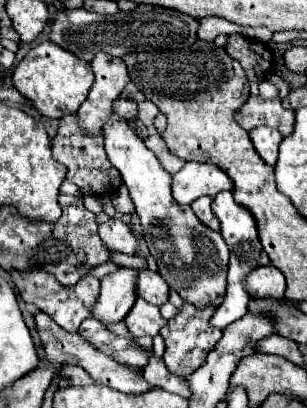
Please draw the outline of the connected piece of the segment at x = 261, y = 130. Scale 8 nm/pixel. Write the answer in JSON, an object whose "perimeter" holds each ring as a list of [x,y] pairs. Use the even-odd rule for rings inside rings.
{"perimeter":[[[255,127],[249,131],[249,137],[251,137],[253,147],[259,153],[259,157],[267,165],[275,165],[277,163],[277,149],[279,149],[279,143],[283,141],[283,135],[271,127]]]}

